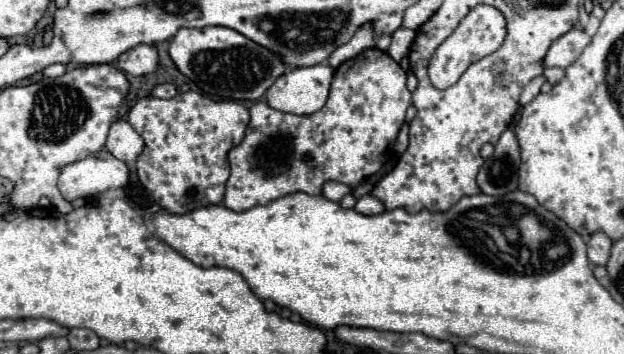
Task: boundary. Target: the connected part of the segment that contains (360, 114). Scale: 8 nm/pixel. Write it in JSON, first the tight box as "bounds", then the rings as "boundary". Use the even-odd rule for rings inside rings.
{"bounds":[224,48,410,212],"boundary":[[[378,48],[364,50],[336,70],[328,102],[316,114],[294,116],[256,102],[250,108],[246,138],[228,154],[230,178],[224,206],[246,212],[292,192],[316,196],[322,194],[322,184],[328,180],[358,186],[388,160],[388,148],[396,144],[408,106],[410,92],[404,70]],[[306,154],[310,154],[308,162],[304,162]]]}

